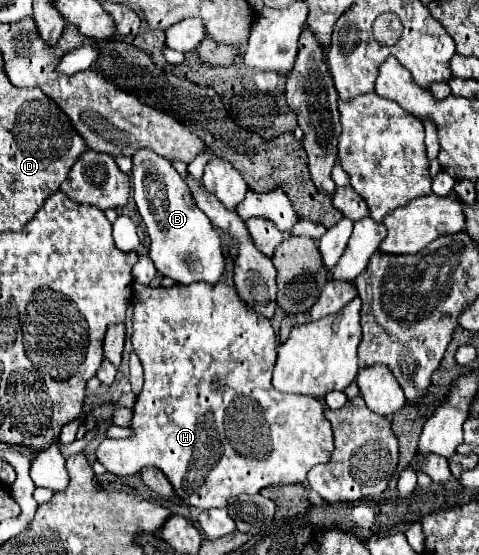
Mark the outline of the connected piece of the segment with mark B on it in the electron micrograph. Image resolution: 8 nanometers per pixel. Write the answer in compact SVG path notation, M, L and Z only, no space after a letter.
M138 150L132 162L134 202L150 236L150 258L154 266L178 284L192 284L200 280L218 284L226 266L220 236L208 216L196 206L186 182L170 162L158 158L158 154L150 154L150 150Z

